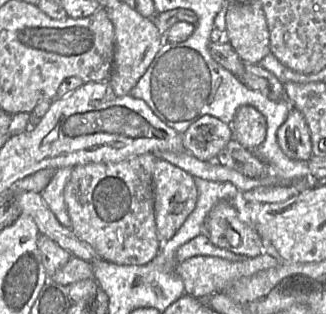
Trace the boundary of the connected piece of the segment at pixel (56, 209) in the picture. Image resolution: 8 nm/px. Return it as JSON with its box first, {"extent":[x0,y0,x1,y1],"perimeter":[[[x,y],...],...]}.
{"extent":[41,167,73,228],"perimeter":[[[71,167],[56,170],[52,180],[41,192],[41,197],[45,204],[58,221],[67,228],[71,228],[71,219],[65,204],[64,189],[71,177],[72,170],[73,168]]]}

